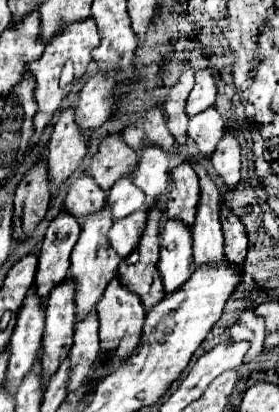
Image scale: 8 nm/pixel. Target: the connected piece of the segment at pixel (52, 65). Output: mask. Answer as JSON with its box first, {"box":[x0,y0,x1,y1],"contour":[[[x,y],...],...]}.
{"box":[29,17,99,147],"contour":[[[87,17],[83,21],[75,21],[75,23],[67,23],[63,25],[53,37],[51,41],[45,45],[45,53],[41,55],[41,59],[29,63],[29,71],[35,75],[35,81],[37,81],[37,87],[35,87],[35,101],[39,105],[37,113],[35,113],[35,119],[33,119],[33,125],[35,125],[35,135],[31,139],[31,147],[35,143],[39,143],[39,137],[41,137],[41,131],[43,127],[51,121],[53,113],[59,109],[61,105],[61,99],[69,93],[73,81],[77,81],[85,69],[87,69],[87,63],[91,61],[91,49],[99,45],[99,31],[97,31],[97,25],[95,25],[95,19],[93,17]]]}

